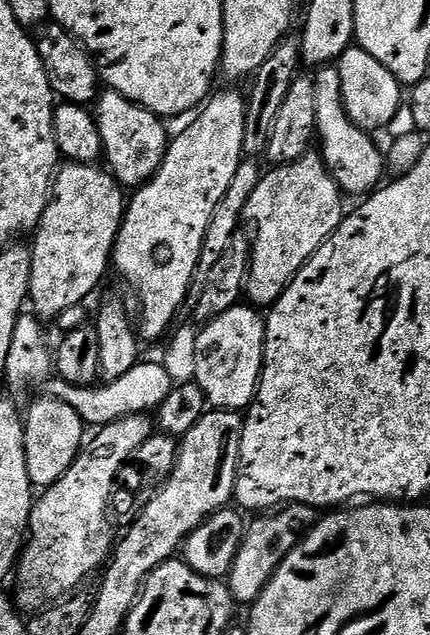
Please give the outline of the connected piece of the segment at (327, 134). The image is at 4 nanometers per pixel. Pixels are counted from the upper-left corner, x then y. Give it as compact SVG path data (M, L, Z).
M323 66L316 72L319 73L314 73L313 79L317 94L317 118L315 119L317 151L323 157L327 172L335 179L335 184L340 192L348 197L366 197L376 191L384 179L384 177L382 178L383 168L385 172L384 153L382 156L378 146L371 141L372 133L370 131L358 128L348 118L347 110L343 107L338 67Z

